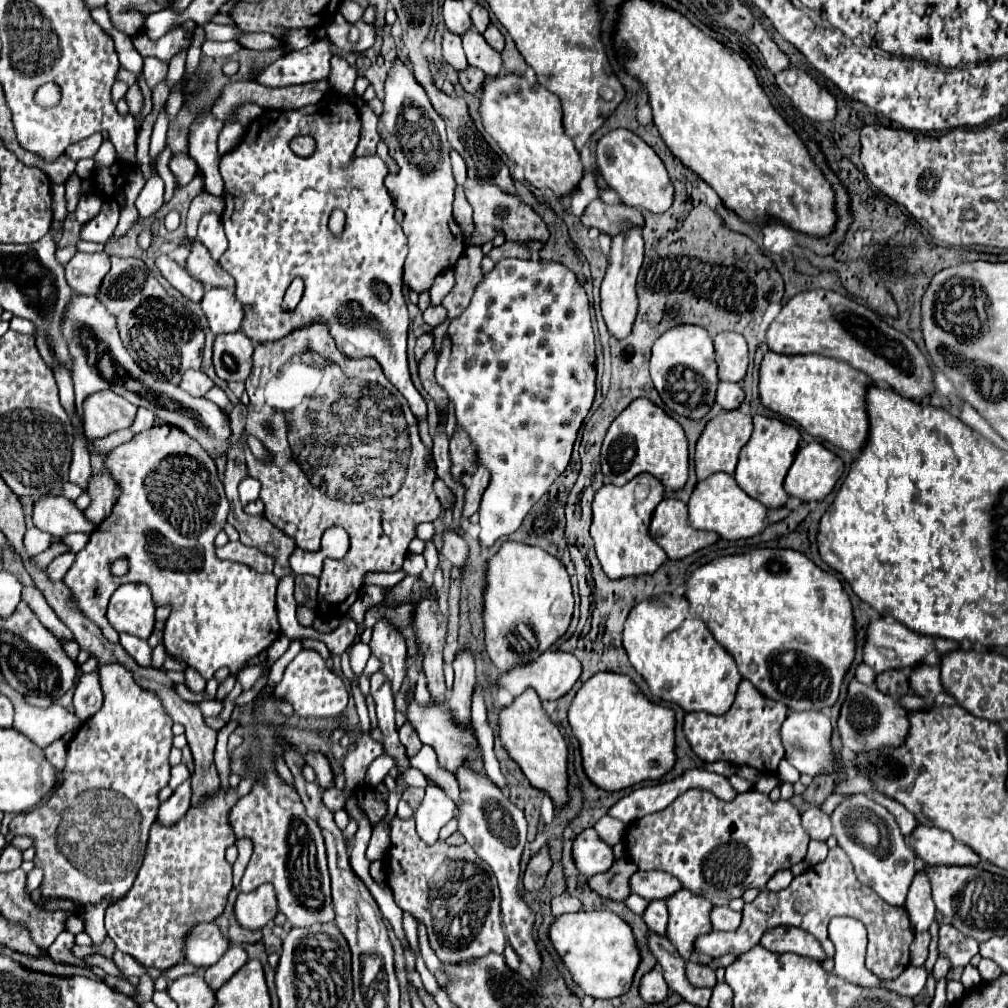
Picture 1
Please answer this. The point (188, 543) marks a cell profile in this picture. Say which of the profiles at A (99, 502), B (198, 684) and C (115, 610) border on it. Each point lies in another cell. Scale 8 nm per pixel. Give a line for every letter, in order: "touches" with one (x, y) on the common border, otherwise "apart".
A: touches (117, 486)
B: touches (198, 672)
C: touches (116, 590)

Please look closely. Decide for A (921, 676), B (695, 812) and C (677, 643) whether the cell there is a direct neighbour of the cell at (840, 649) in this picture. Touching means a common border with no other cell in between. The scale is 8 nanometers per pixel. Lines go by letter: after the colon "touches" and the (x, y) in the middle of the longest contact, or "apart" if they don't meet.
A: apart
B: apart
C: touches (714, 636)

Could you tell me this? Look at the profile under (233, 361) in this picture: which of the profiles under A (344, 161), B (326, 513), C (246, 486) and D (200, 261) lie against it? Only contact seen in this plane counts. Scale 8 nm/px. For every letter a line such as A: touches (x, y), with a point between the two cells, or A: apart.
A: touches (247, 336)
B: touches (251, 367)
C: apart
D: apart

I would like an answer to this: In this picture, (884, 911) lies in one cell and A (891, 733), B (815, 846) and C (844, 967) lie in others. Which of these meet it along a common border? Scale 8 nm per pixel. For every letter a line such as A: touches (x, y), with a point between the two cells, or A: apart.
A: apart
B: touches (822, 860)
C: touches (866, 935)

